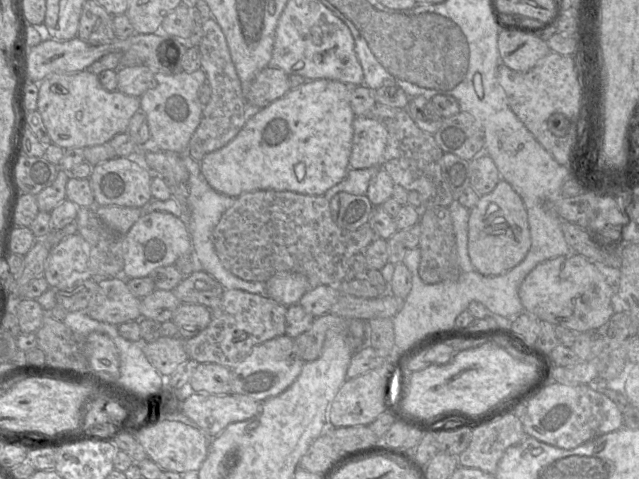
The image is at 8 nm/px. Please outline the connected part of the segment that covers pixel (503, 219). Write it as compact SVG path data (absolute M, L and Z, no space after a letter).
M501 179L495 189L481 196L470 209L468 254L475 270L484 276L498 276L517 266L531 247L527 210L520 195Z

